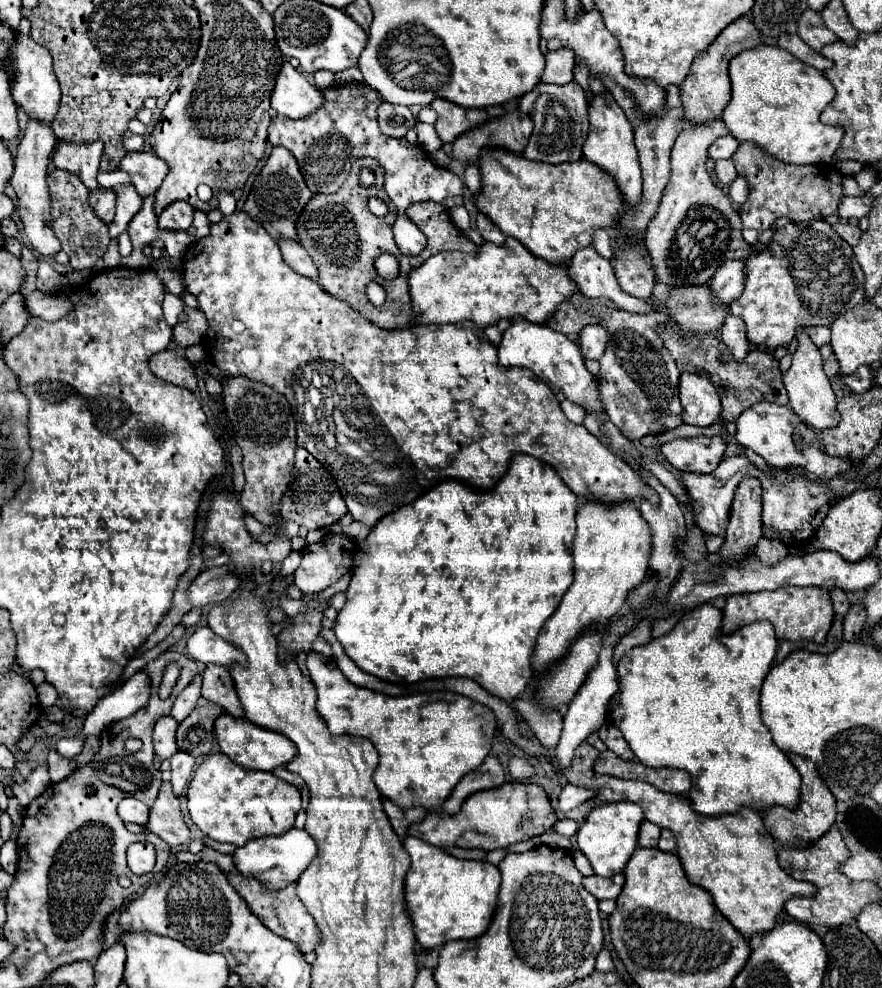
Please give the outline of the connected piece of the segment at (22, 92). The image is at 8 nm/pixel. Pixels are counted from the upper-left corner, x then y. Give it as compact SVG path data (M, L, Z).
M18 33L16 45L12 45L12 53L8 53L8 63L12 69L12 97L18 107L22 107L28 117L40 119L40 121L52 121L58 103L60 103L60 87L56 81L56 75L52 73L52 57L48 49L38 45L32 37Z

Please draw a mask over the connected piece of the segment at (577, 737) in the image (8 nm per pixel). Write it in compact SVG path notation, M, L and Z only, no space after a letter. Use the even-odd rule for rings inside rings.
M630 617L622 619L620 623L612 625L612 631L604 643L604 649L600 653L600 661L598 661L598 667L590 671L588 679L584 681L584 685L580 687L580 691L576 693L576 697L572 699L572 705L568 705L568 711L564 715L564 729L562 729L562 737L560 737L560 743L554 751L554 757L558 761L558 765L562 767L568 767L570 765L570 759L574 755L574 749L586 741L586 737L592 733L592 731L598 731L600 725L606 721L606 705L610 701L610 697L618 691L618 681L616 681L616 669L614 669L614 663L612 663L612 655L614 655L614 643L616 643L616 637L620 633L624 633L634 621L630 621Z

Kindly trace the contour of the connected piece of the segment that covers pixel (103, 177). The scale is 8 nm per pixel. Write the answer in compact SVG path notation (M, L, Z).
M119 169L110 172L99 171L97 181L100 186L108 189L131 183L130 176L126 172Z

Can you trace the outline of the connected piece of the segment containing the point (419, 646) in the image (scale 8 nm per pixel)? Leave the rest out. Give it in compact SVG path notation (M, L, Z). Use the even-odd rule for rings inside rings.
M516 453L512 457L508 471L504 477L494 485L494 489L482 491L468 483L446 479L440 481L436 487L420 495L410 505L404 505L402 509L396 509L394 513L384 515L368 533L364 541L358 543L356 555L354 555L354 573L350 579L350 585L346 589L346 605L338 611L336 623L334 623L334 635L342 643L346 655L364 671L370 675L376 675L384 681L392 683L416 683L424 679L438 679L438 677L468 677L480 683L488 693L496 695L502 701L512 701L516 695L524 693L534 677L532 669L532 653L536 647L536 637L544 621L554 613L558 607L562 595L572 583L572 539L574 539L574 515L578 507L578 497L568 491L562 477L552 469L552 465L544 465L544 461L536 461L534 457L526 457L526 453Z

